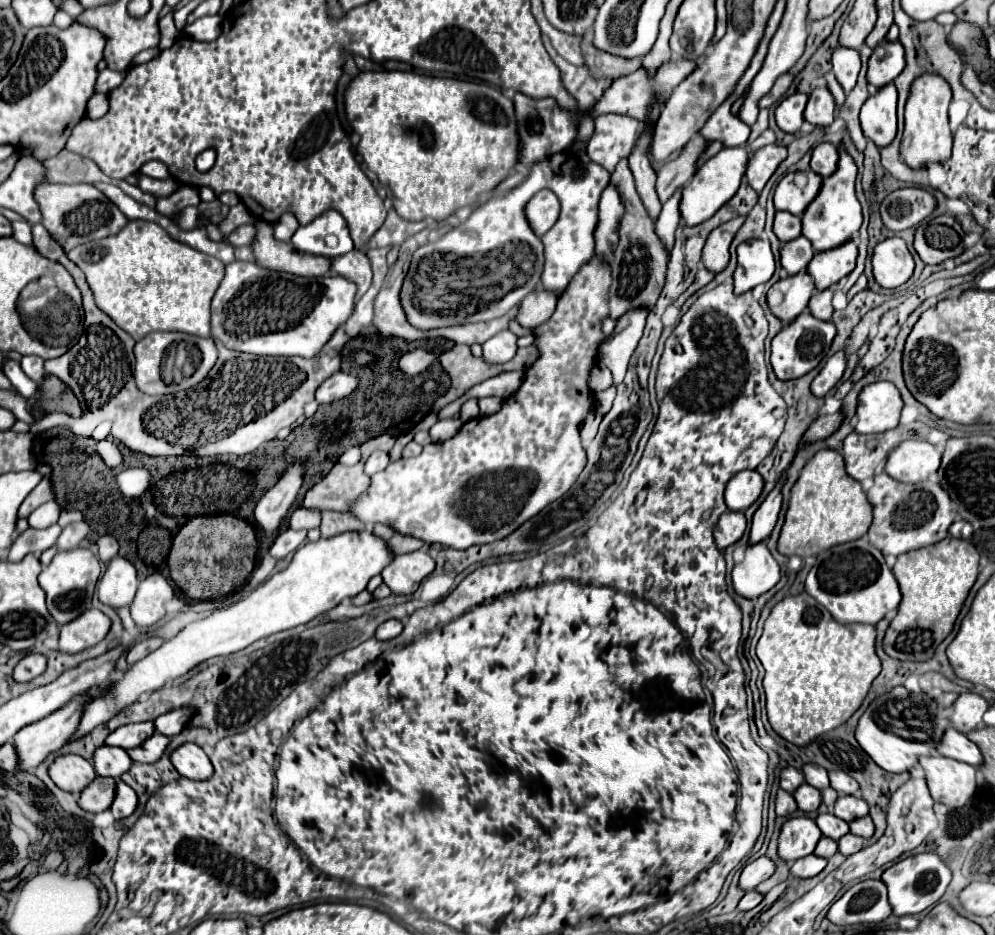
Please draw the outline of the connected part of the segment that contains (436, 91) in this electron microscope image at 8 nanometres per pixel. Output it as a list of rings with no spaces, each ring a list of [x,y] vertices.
[[[360,71],[344,91],[344,107],[346,107],[346,119],[352,127],[352,131],[360,135],[358,155],[362,155],[368,169],[372,173],[376,173],[378,181],[386,189],[388,197],[392,199],[396,213],[408,221],[422,221],[426,217],[432,217],[434,221],[446,219],[456,209],[474,203],[480,193],[492,191],[504,177],[508,177],[512,173],[512,169],[518,161],[518,135],[516,135],[514,103],[510,99],[506,99],[496,87],[490,87],[486,83],[470,83],[470,81],[458,81],[458,79],[430,77],[430,75],[420,75],[414,71]]]

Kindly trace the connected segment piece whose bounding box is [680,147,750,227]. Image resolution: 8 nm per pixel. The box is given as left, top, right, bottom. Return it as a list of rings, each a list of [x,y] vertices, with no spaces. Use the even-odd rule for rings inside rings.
[[[726,147],[698,167],[696,175],[692,177],[692,181],[688,185],[684,185],[684,191],[682,191],[682,201],[680,201],[682,225],[694,227],[694,225],[710,219],[726,201],[730,201],[734,197],[734,193],[740,187],[740,179],[746,173],[748,157],[750,155],[740,147]]]

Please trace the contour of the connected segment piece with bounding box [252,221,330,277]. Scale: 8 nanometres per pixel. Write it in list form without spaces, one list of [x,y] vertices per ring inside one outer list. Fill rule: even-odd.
[[[258,221],[256,223],[256,239],[252,243],[256,261],[274,271],[286,271],[300,277],[320,277],[330,271],[330,259],[328,257],[316,257],[308,253],[294,251],[290,243],[276,241],[272,235],[268,235],[268,223]]]

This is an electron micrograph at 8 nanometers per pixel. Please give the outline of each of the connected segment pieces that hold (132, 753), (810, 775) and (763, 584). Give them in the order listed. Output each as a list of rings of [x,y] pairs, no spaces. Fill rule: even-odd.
[[[154,733],[148,741],[144,741],[144,745],[130,749],[128,757],[134,763],[156,763],[158,757],[164,753],[166,745],[168,745],[168,737]]]
[[[804,765],[802,771],[804,771],[804,777],[806,777],[806,783],[812,785],[812,787],[816,787],[818,791],[822,791],[822,789],[826,789],[826,787],[830,785],[828,773],[826,773],[824,767],[818,767],[818,765]]]
[[[766,541],[748,545],[744,561],[732,569],[732,583],[738,595],[758,599],[780,581],[780,567],[766,547]]]

